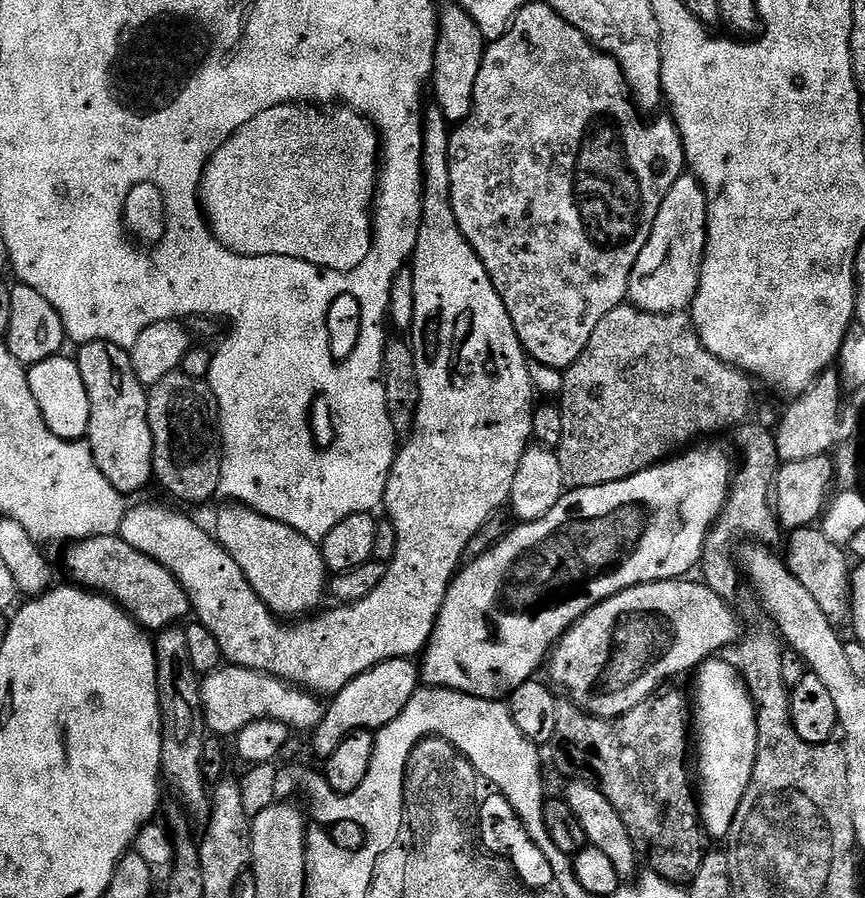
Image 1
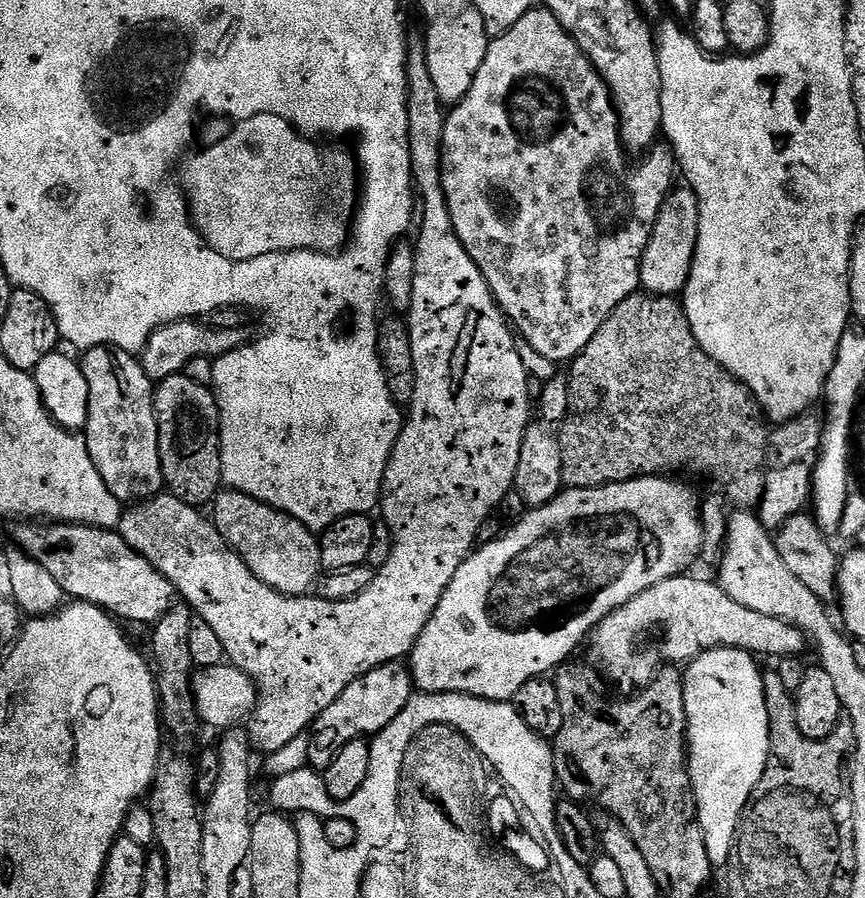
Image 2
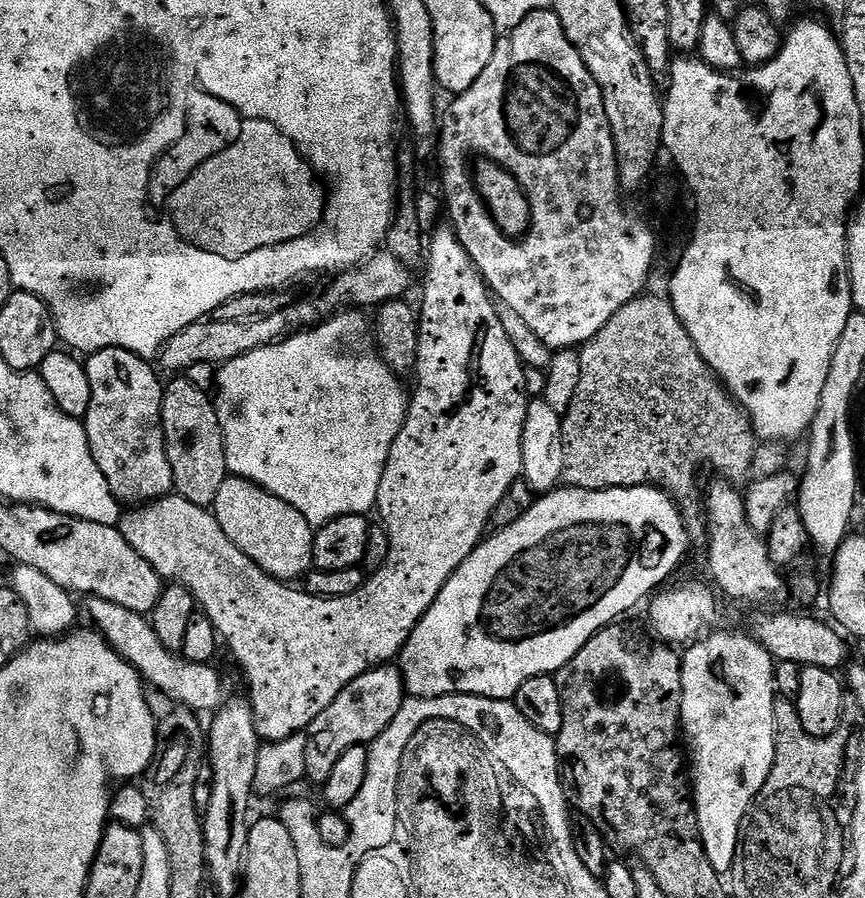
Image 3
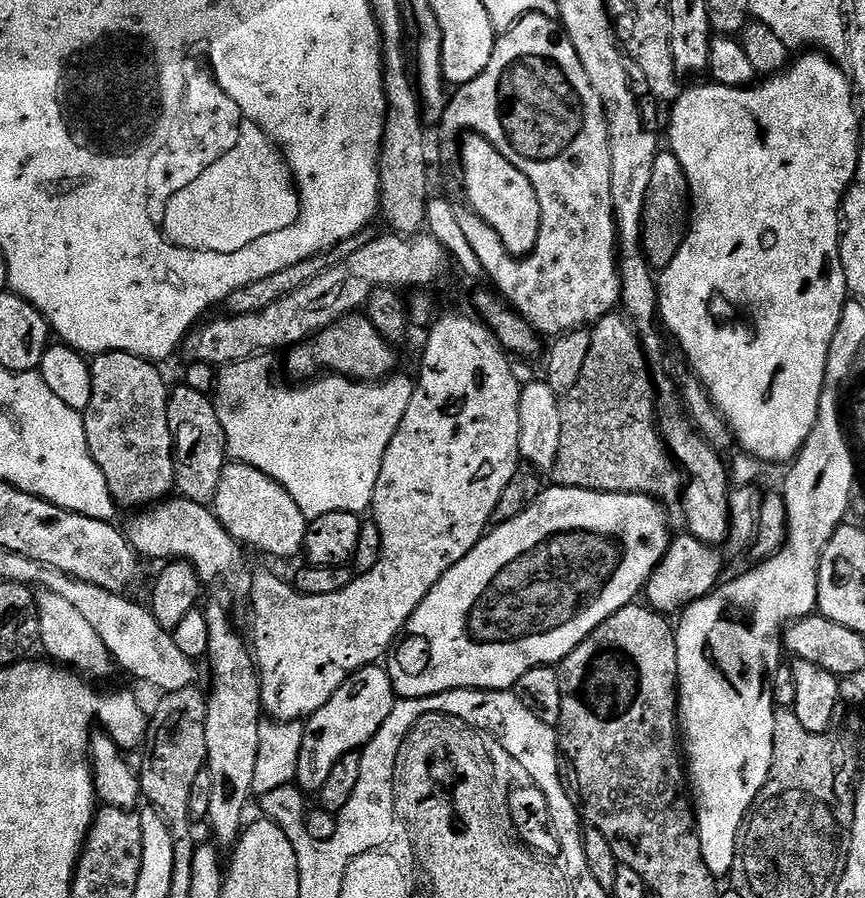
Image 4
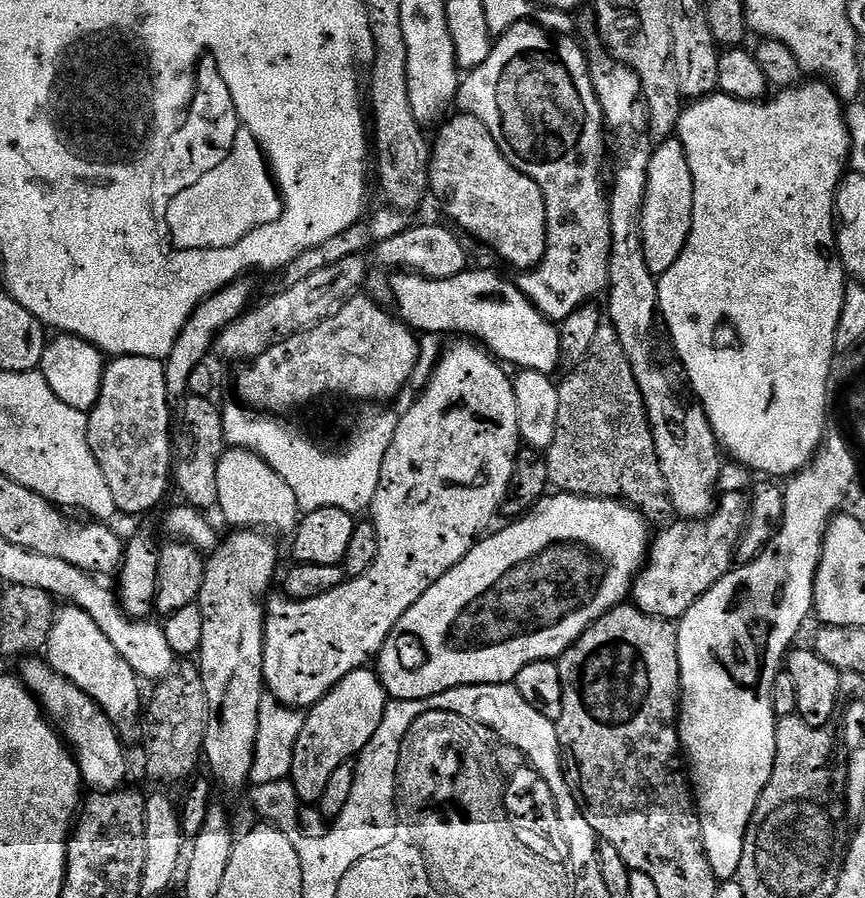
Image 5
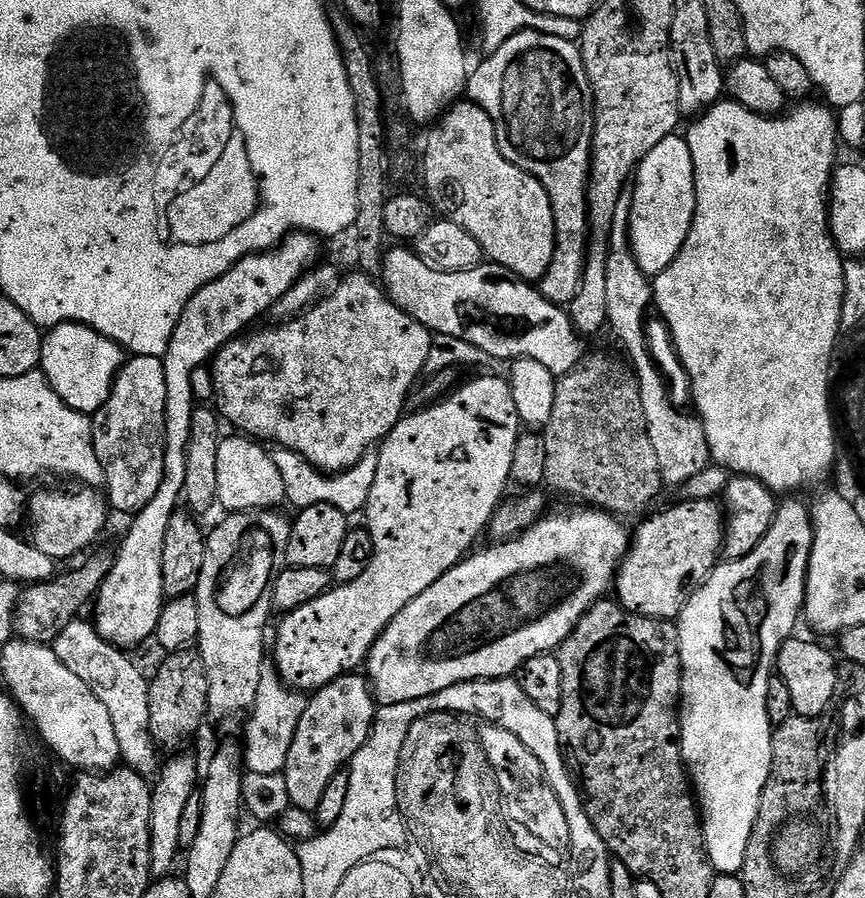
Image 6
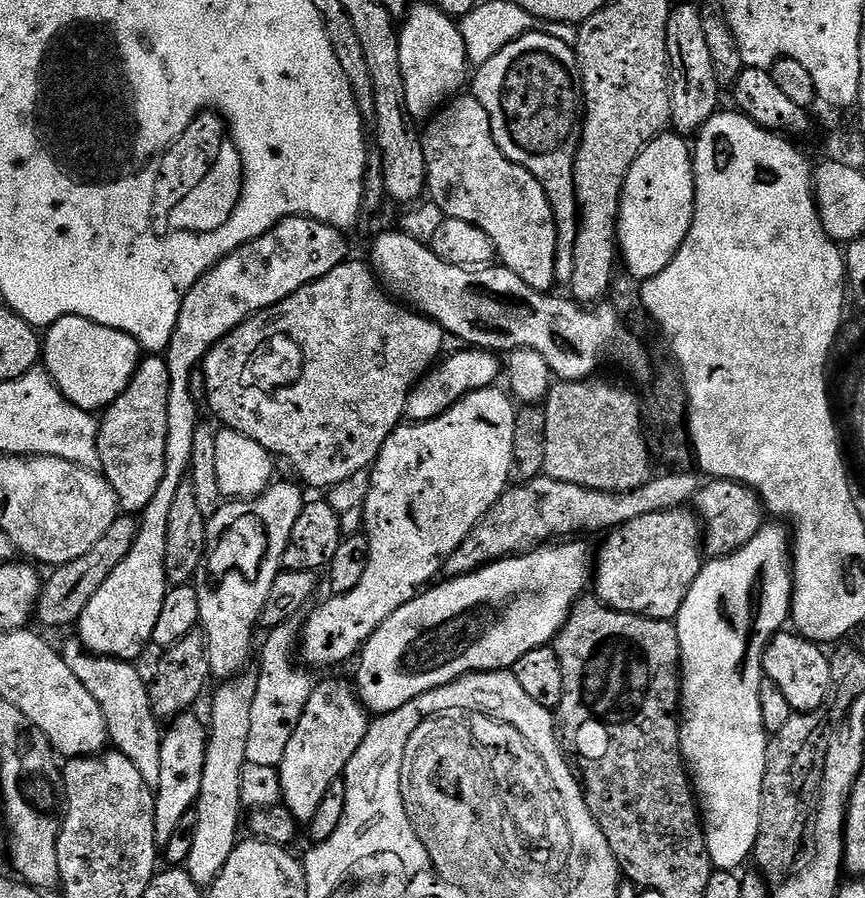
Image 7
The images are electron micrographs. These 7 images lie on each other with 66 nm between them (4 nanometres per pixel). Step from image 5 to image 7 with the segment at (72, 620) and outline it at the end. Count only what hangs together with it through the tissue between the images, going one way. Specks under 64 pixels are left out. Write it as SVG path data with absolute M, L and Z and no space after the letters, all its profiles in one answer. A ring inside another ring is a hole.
M76 638L68 641L60 653L66 666L102 707L111 745L134 762L146 784L155 790L161 782L161 742L164 732L159 717L153 714L151 691L145 677L143 680L133 663L89 652Z

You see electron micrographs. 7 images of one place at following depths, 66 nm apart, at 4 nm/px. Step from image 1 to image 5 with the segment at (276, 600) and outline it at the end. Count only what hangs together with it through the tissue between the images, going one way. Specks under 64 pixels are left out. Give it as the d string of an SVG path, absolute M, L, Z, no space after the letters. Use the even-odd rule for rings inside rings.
M229 447L218 462L218 512L232 523L236 530L267 530L269 533L295 532L300 522L298 498L288 483L274 474L274 469L258 454L245 448ZM269 528L269 529L268 529Z

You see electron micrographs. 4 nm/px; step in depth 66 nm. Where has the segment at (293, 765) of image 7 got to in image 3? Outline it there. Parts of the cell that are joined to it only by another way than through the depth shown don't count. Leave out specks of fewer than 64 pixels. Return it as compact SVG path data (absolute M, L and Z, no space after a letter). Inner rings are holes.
M399 667L371 668L366 674L354 678L354 682L341 690L338 698L334 698L334 702L330 702L314 722L310 722L306 742L307 783L324 785L326 778L330 778L330 770L334 770L334 762L338 762L350 746L367 746L376 740L378 734L394 722L394 714L398 714L405 699L404 680L400 677Z

